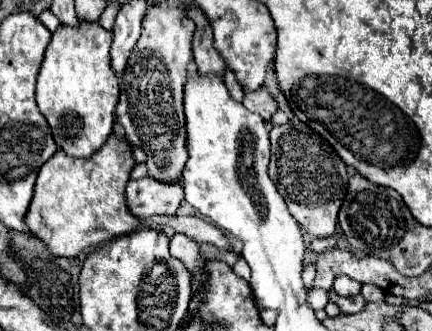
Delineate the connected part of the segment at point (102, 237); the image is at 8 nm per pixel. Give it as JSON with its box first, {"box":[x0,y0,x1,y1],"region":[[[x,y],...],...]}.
{"box":[26,133,230,257],"region":[[[112,133],[108,141],[88,159],[70,157],[62,149],[50,157],[38,171],[34,197],[26,215],[26,223],[30,231],[42,239],[50,253],[62,257],[74,257],[88,247],[98,247],[118,235],[130,233],[140,227],[156,227],[170,225],[176,233],[184,233],[198,243],[212,243],[220,249],[230,249],[230,241],[222,235],[222,231],[198,217],[134,217],[126,205],[126,183],[130,181],[130,171],[136,165],[132,155],[132,145],[126,137]]]}

